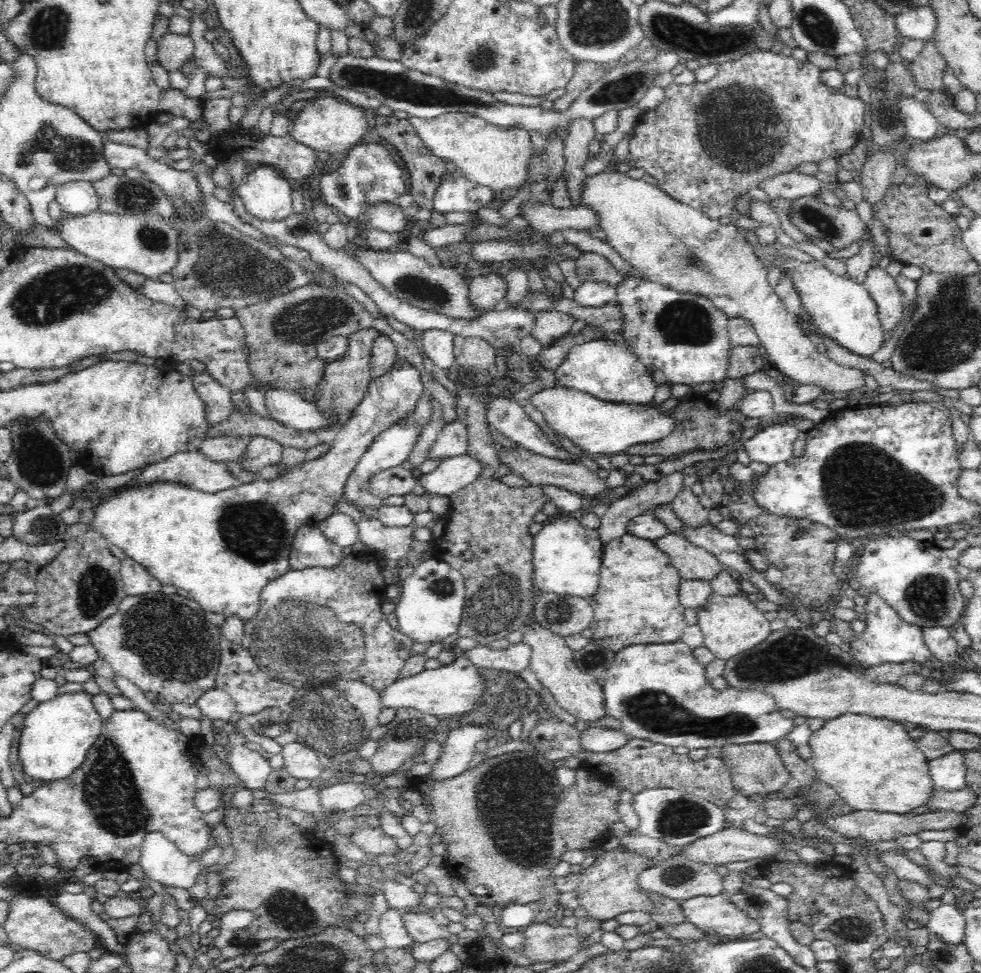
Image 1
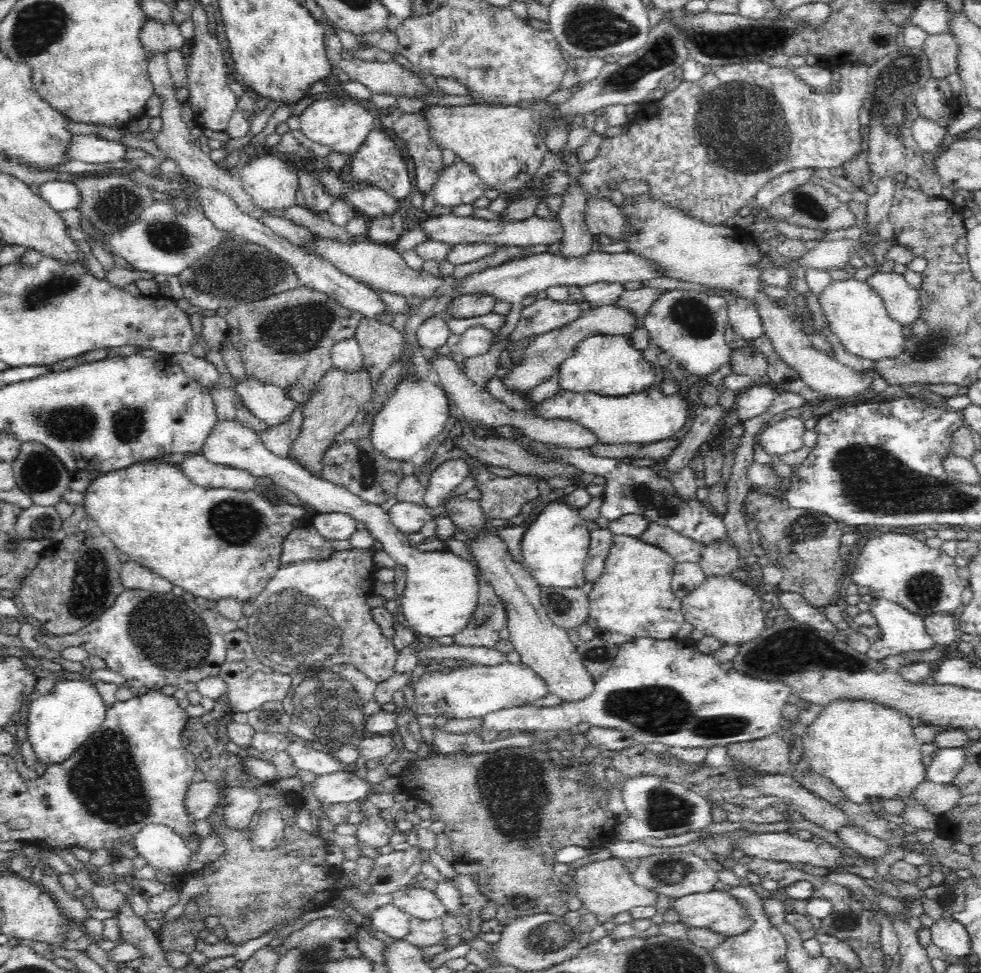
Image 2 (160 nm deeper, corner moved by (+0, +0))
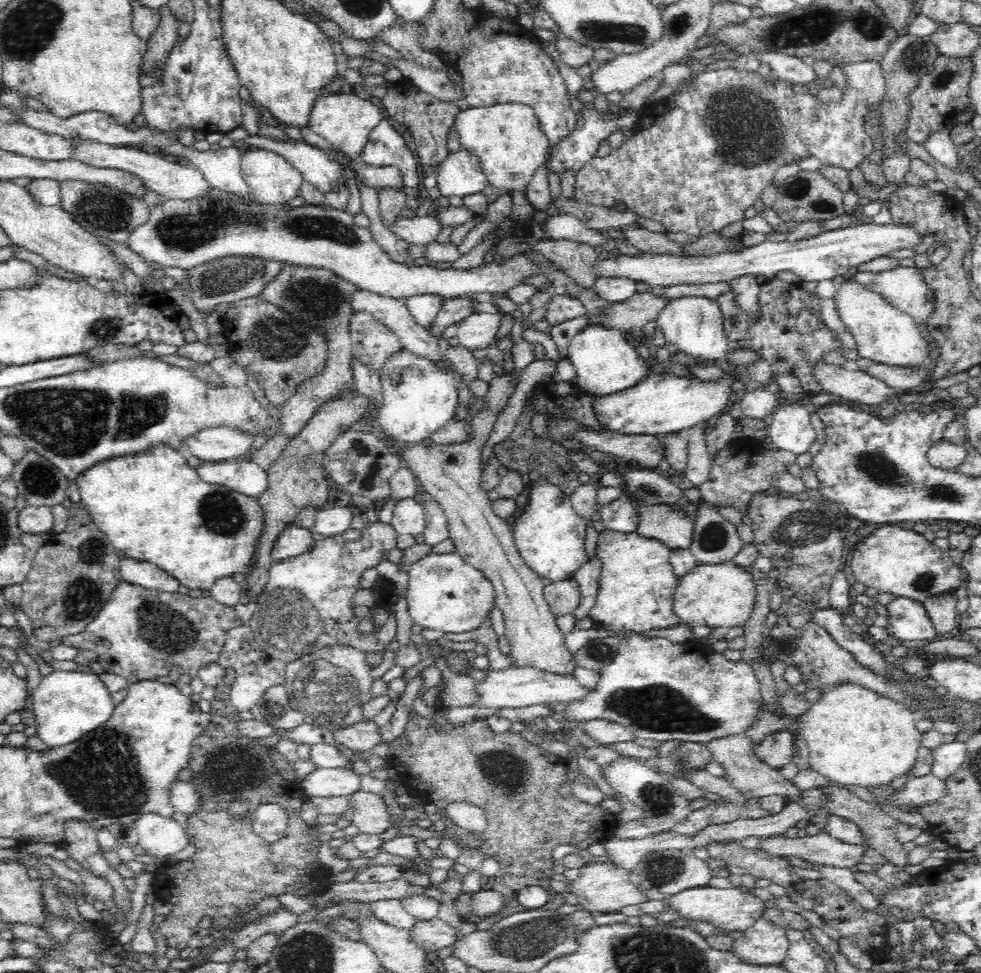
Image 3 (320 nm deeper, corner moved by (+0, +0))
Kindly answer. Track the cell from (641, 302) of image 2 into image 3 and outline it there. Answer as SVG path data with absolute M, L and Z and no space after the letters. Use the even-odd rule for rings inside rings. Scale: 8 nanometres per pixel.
M769 278L766 284L760 287L760 303L762 314L758 324L750 324L747 316L736 306L735 296L730 284L720 282L715 284L678 284L676 286L653 286L648 288L648 294L659 296L666 300L674 300L683 296L700 296L710 298L719 304L723 314L723 325L730 352L748 348L767 360L771 364L774 376L791 374L798 379L805 392L819 394L821 390L811 377L811 366L826 351L842 351L839 342L834 338L834 331L830 331L822 320L820 313L820 296L815 292L806 292L799 284L788 284L777 278ZM802 310L810 310L818 317L819 327L811 333L796 331L796 320Z

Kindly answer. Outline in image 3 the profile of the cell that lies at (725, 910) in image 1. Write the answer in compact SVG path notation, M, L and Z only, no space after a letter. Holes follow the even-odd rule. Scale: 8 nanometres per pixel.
M696 888L686 890L674 897L667 897L666 905L677 910L686 920L700 920L708 922L724 932L744 932L754 924L754 921L765 911L764 900L750 892L743 892L742 888Z

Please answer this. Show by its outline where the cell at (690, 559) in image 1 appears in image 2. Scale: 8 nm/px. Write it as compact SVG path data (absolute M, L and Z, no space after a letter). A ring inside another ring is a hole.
M650 522L648 530L642 534L641 539L665 550L677 564L686 564L686 562L698 564L702 560L703 544L684 538L670 528L655 522Z

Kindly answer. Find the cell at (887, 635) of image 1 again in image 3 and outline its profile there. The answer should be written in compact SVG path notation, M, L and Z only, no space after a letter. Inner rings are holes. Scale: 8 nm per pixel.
M896 597L885 607L886 628L893 643L917 645L938 639L924 605L909 598Z

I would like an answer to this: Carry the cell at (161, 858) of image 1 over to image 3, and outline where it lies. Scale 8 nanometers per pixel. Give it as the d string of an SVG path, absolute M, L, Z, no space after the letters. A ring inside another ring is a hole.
M142 814L132 826L139 834L139 844L150 856L174 856L190 843L181 823L173 818L162 818L157 814Z

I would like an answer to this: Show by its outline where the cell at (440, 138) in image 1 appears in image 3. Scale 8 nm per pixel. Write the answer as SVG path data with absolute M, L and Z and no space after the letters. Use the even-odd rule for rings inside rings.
M506 103L496 104L494 106L469 107L465 110L458 111L455 114L454 132L458 134L458 142L460 148L468 151L470 155L474 155L480 165L482 165L482 173L486 175L487 180L493 187L504 192L522 192L526 194L529 190L529 184L536 174L536 170L546 162L546 154L548 152L548 139L542 133L540 122L535 115L535 110L526 104Z

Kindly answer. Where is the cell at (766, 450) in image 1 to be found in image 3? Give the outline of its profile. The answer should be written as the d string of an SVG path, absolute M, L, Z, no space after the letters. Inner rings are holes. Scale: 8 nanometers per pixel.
M798 403L784 404L772 413L772 422L767 426L770 443L779 450L804 454L816 437L812 427L812 411Z

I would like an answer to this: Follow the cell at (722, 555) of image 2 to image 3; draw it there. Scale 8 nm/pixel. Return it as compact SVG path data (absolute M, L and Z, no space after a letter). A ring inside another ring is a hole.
M698 503L694 524L694 538L689 551L699 564L726 564L740 554L743 541L738 537L738 522L720 515L707 503Z

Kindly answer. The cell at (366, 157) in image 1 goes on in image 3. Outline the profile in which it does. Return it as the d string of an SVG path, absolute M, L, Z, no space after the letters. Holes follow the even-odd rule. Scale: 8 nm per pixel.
M382 119L370 132L368 142L364 145L358 161L374 168L395 166L402 175L404 183L402 190L416 188L420 184L419 164L402 135L395 130L388 119Z

